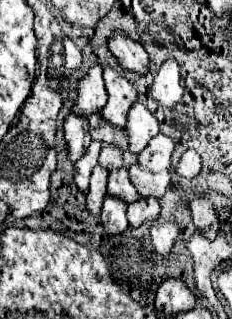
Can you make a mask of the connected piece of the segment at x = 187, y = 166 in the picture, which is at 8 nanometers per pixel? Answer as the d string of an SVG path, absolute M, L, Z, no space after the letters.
M193 148L185 150L177 164L177 174L185 178L195 178L199 172L201 172L201 156Z

